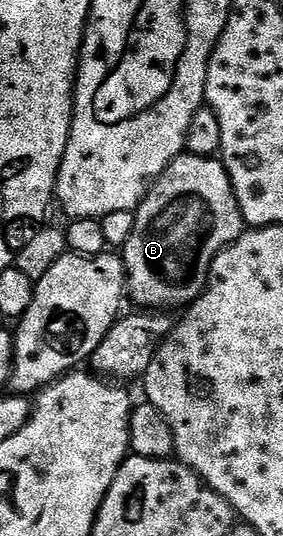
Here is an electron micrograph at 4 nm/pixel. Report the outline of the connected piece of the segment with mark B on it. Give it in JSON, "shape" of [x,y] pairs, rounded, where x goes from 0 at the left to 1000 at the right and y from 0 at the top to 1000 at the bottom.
{"shape":[[[640,289],[597,304],[580,325],[541,338],[523,362],[473,392],[473,431],[431,466],[438,511],[452,515],[449,552],[509,580],[611,580],[661,573],[721,545],[749,485],[869,431],[862,403],[820,354],[788,299],[763,293]]]}

